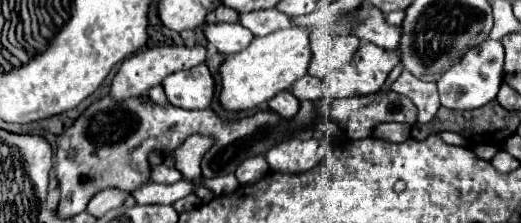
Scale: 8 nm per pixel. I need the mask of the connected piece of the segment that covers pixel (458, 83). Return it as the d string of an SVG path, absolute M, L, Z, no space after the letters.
M485 40L479 46L467 50L467 54L455 66L451 66L437 82L441 106L453 110L475 110L491 102L497 96L505 76L503 60L505 60L505 50L499 40Z

